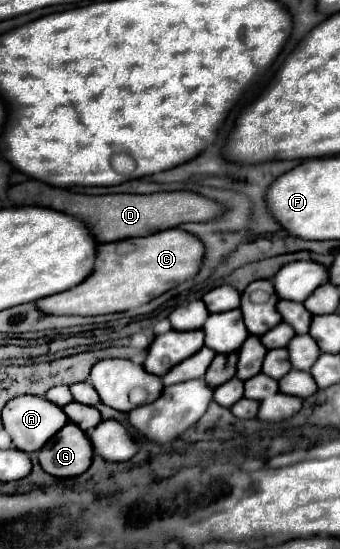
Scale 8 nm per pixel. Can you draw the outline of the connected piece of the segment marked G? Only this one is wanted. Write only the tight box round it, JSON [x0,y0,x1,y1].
[39,423,93,479]

